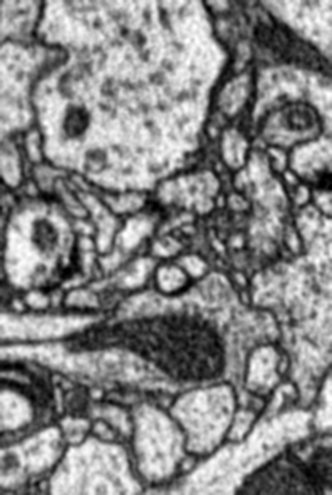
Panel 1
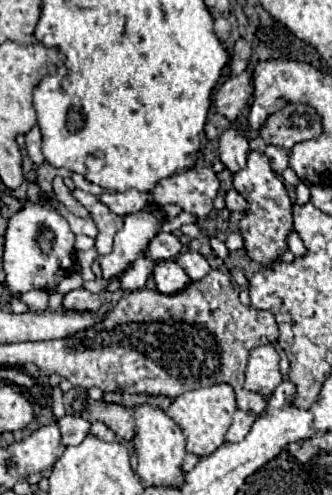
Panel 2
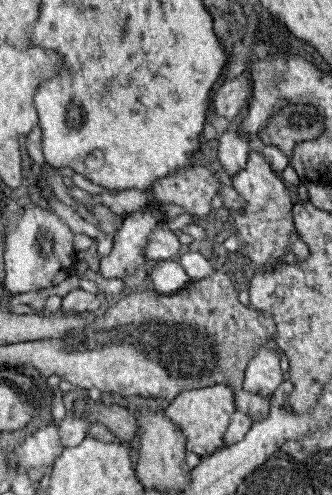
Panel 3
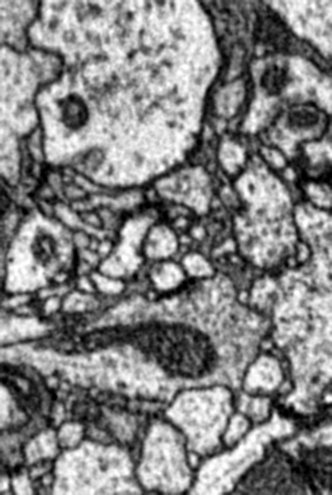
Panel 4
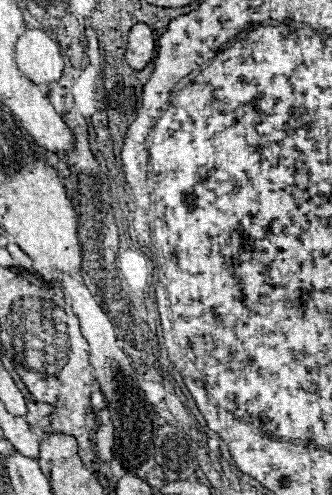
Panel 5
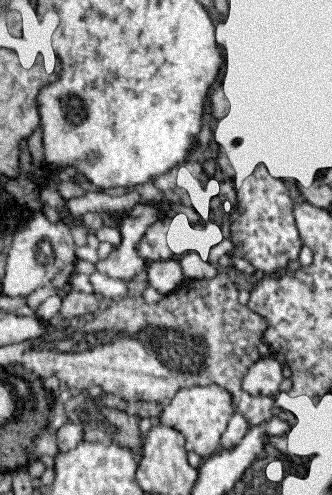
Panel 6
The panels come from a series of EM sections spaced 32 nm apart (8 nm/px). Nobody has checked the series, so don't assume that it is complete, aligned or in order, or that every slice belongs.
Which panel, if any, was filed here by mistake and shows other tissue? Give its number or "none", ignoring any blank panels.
5

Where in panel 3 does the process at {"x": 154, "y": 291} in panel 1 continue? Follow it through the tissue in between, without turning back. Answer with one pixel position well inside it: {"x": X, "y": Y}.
{"x": 151, "y": 345}

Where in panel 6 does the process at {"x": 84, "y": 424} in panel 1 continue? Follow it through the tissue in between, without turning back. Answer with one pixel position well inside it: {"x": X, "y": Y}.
{"x": 71, "y": 434}

